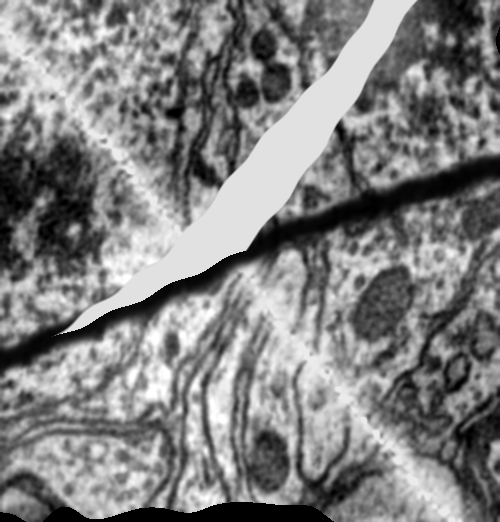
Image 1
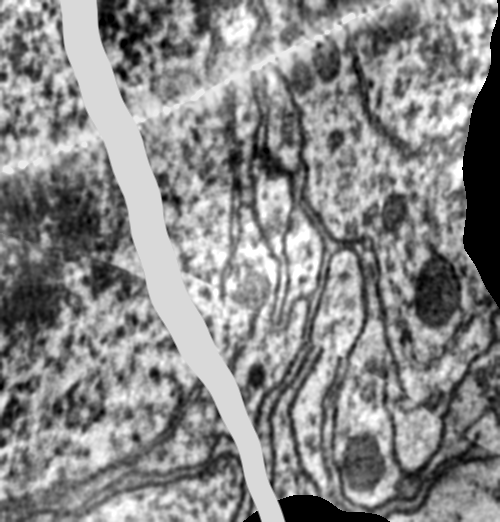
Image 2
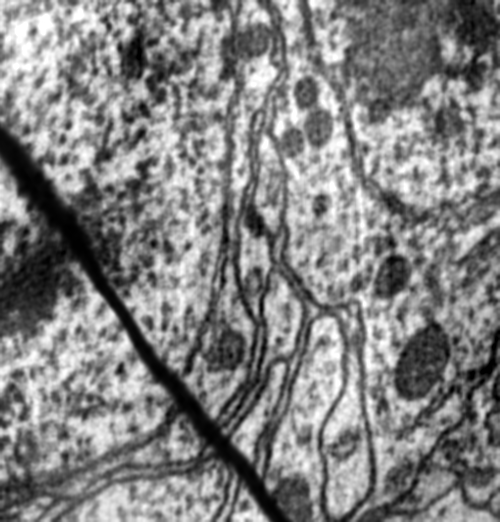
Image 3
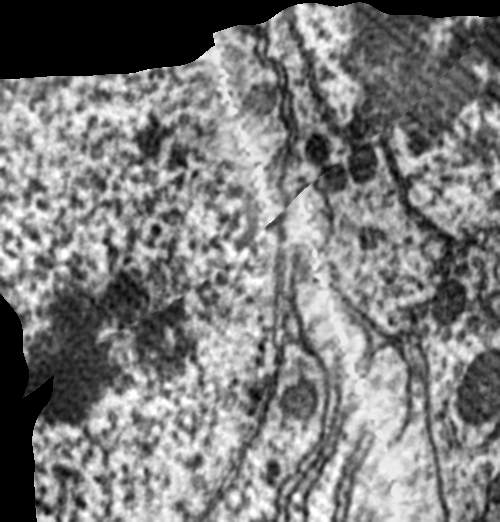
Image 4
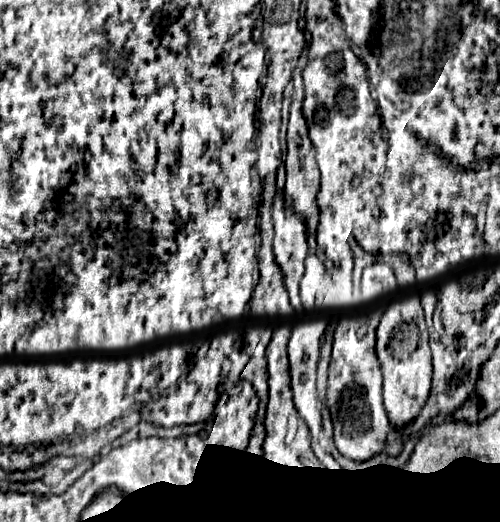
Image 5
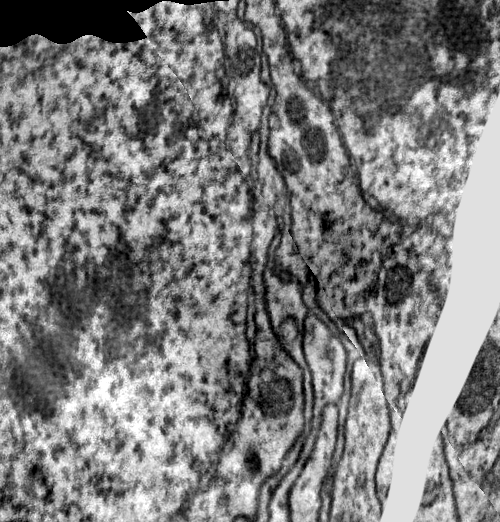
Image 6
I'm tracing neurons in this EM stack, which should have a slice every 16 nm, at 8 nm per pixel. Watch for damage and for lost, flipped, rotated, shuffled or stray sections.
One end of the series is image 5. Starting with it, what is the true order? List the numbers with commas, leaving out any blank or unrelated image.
5, 2, 3, 6, 1, 4

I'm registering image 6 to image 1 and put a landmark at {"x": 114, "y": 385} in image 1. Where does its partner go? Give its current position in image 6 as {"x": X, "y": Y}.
{"x": 195, "y": 506}

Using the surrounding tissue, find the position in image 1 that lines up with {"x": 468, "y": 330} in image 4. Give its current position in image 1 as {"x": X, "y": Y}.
{"x": 376, "y": 245}

